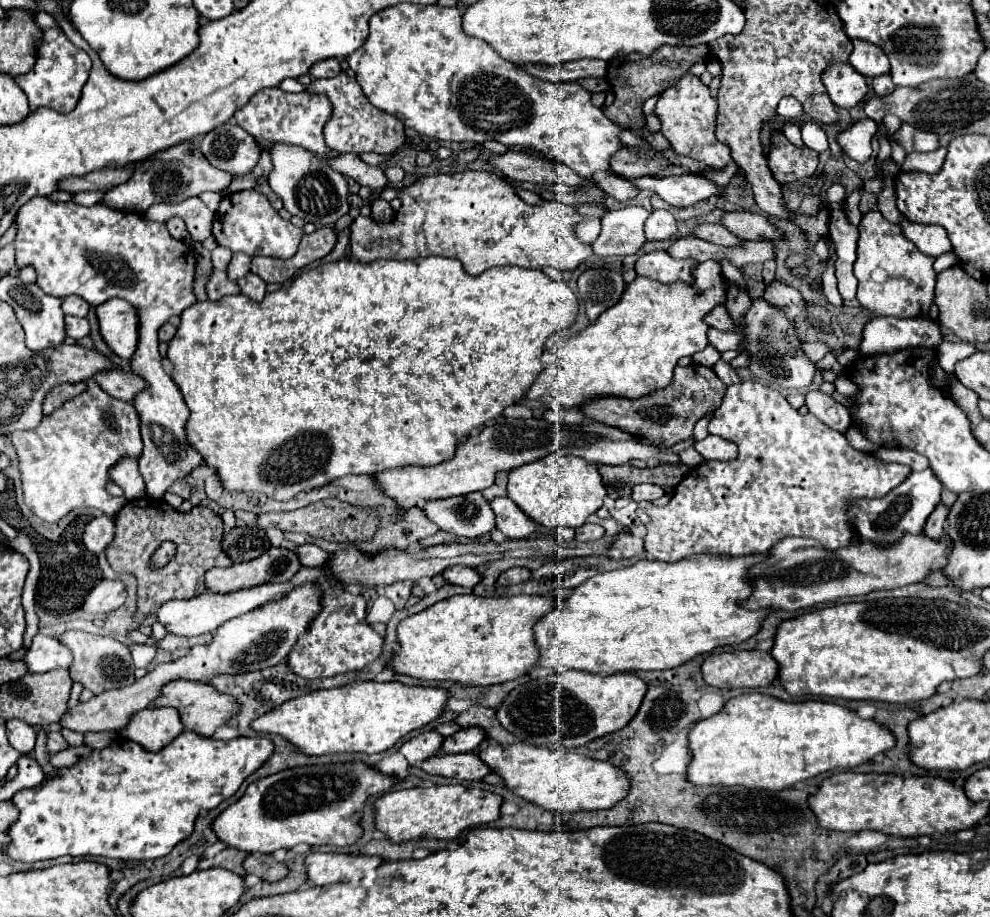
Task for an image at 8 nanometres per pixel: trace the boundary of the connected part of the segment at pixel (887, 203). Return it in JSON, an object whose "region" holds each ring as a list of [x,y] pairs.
{"region":[[[883,177],[885,181],[885,189],[881,191],[881,195],[877,197],[879,201],[879,211],[881,215],[891,221],[891,223],[899,223],[901,219],[905,219],[899,211],[897,211],[897,205],[895,205],[895,191],[893,191],[893,177]]]}

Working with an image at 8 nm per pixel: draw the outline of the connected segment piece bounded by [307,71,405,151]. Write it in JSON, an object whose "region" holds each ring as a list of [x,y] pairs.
{"region":[[[341,71],[333,79],[313,81],[307,91],[323,93],[333,103],[333,115],[323,129],[327,147],[335,151],[395,151],[399,145],[405,143],[403,123],[397,117],[369,105],[369,99],[365,97],[365,93],[361,93],[357,81],[345,71]]]}

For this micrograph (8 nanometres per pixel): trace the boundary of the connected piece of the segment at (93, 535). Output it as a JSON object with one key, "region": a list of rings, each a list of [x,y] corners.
{"region":[[[103,515],[103,517],[95,517],[93,521],[87,523],[85,533],[83,533],[83,543],[89,551],[101,553],[107,549],[107,545],[113,541],[113,537],[115,537],[113,517]]]}

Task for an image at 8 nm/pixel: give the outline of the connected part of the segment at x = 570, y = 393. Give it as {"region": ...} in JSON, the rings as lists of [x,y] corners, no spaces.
{"region":[[[699,263],[693,275],[693,285],[681,281],[665,285],[647,277],[637,277],[629,283],[619,305],[607,309],[579,335],[563,339],[549,349],[557,365],[557,377],[547,383],[545,395],[571,409],[597,397],[639,399],[669,385],[677,361],[707,347],[709,327],[703,317],[715,305],[725,303],[725,277],[719,263]]]}

